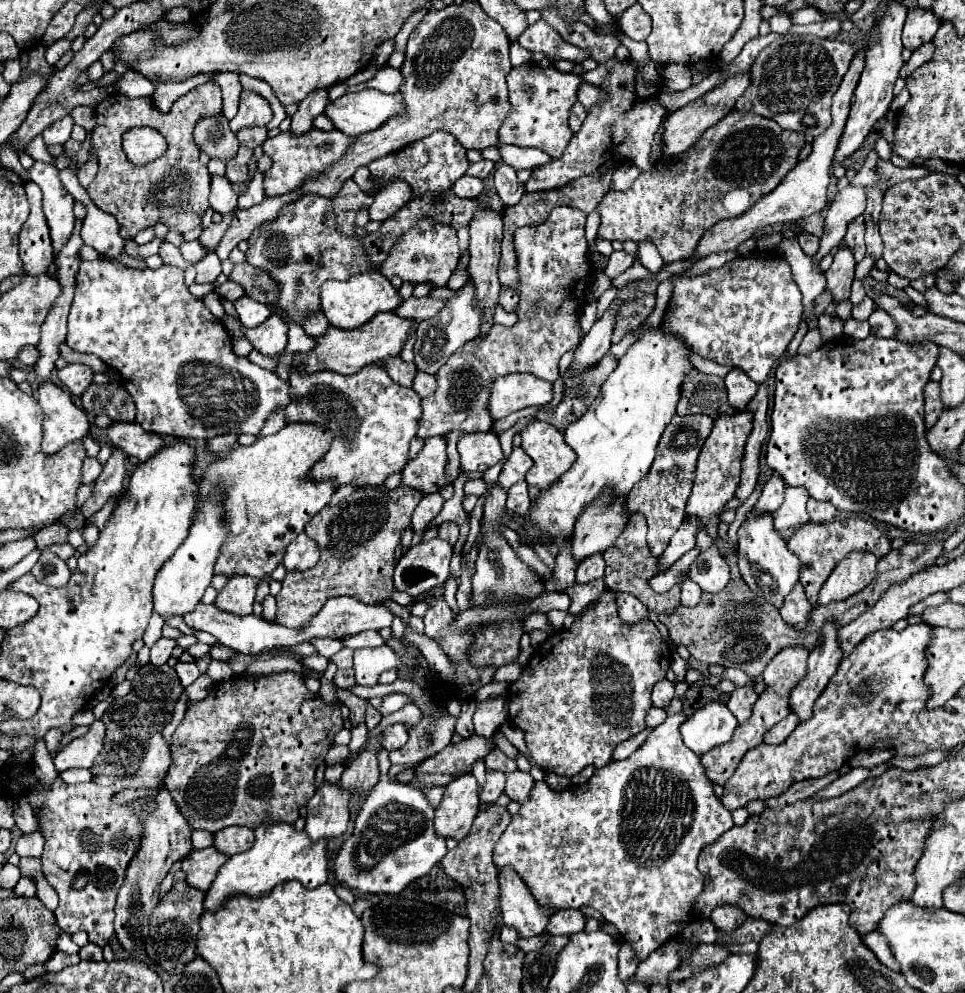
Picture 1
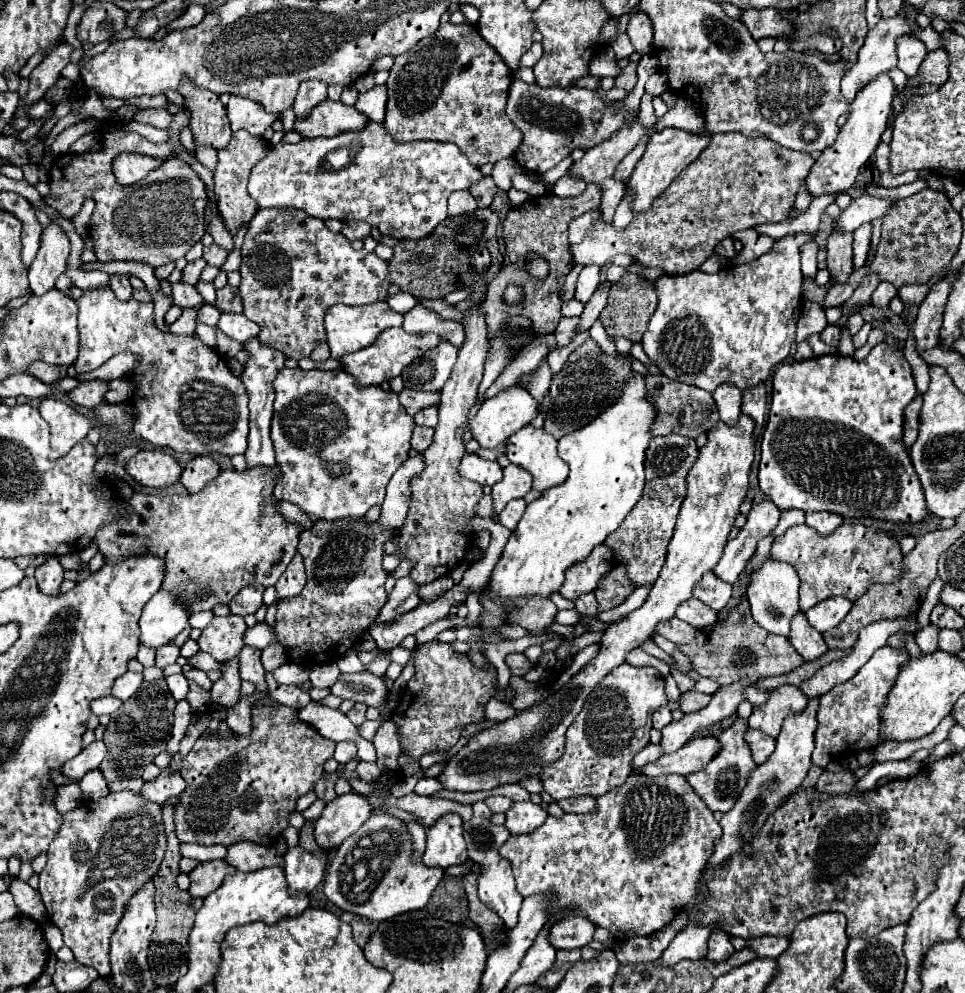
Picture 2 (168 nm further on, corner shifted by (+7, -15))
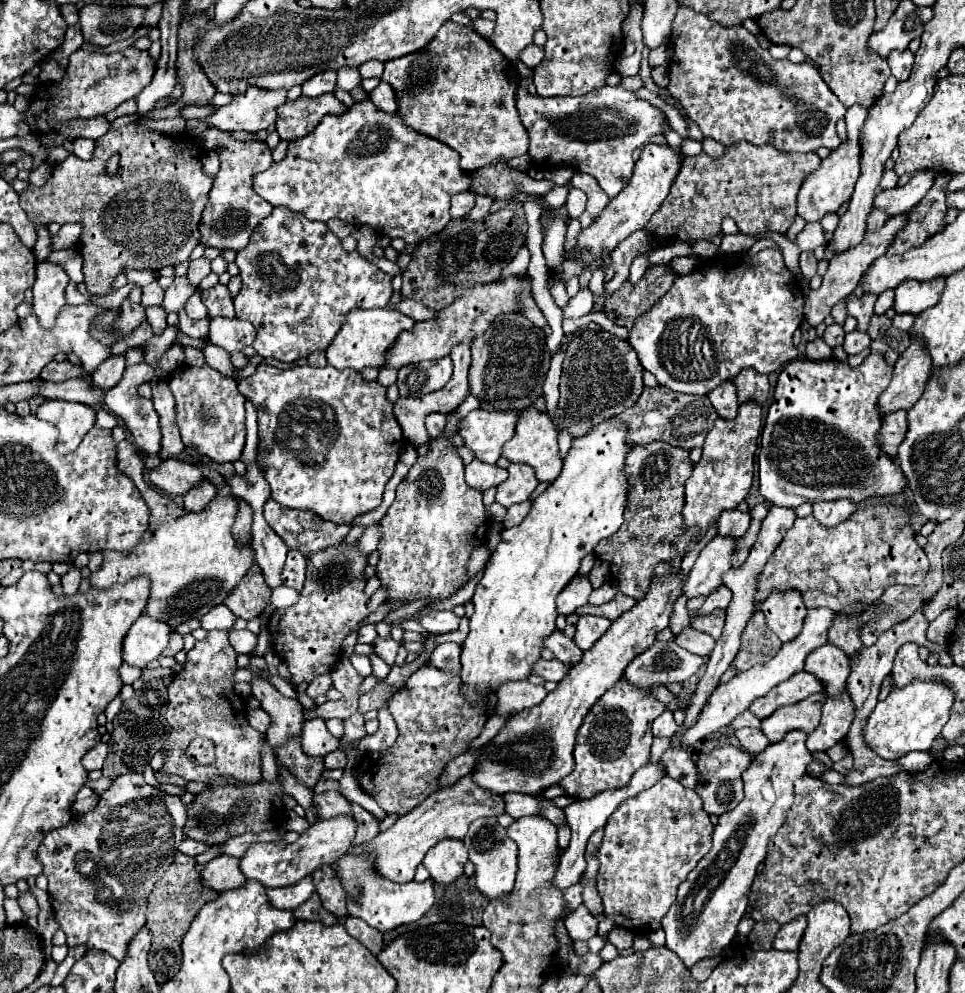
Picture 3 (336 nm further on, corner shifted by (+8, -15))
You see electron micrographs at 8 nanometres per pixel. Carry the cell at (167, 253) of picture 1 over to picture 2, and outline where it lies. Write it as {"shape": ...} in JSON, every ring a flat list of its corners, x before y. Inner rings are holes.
{"shape":[[184,282,172,284,172,294,174,294,174,304,180,306,182,310,188,310,188,308,200,308,200,306,206,304,206,300,196,292,194,286,184,284]]}

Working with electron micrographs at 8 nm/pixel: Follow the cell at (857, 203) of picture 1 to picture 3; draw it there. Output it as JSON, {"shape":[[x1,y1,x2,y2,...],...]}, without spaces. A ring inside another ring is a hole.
{"shape":[[939,168,921,170,911,178,909,184,891,190,881,190,879,194,875,194,873,208,885,212,887,216,897,216,897,212,907,212,909,208,913,208,913,204,917,204,925,196,925,192,929,192,929,188,933,186,933,178,939,172,941,172]]}

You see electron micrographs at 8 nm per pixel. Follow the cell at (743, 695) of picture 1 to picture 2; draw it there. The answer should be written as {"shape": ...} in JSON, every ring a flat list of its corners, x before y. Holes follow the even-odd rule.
{"shape":[[738,718,732,728,724,730,718,738,720,742,720,750,718,750,718,756,714,756,714,760,710,760,710,764,706,764,706,768,698,770,698,772,692,772,686,776,688,784,694,788,694,792,706,802,706,806,712,810,712,812,728,812,734,802,738,800,738,796,742,794,744,786,746,786,746,776,750,770,756,768,754,760,752,760,752,754,750,754,750,748,744,740,744,734,748,730,748,724,746,720]]}

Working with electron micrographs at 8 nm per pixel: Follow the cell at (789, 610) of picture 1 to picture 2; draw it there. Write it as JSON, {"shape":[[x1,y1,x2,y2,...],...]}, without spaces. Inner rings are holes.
{"shape":[[804,612,796,614,792,620,792,632,790,632,790,644,796,648,796,652,804,658,804,662,818,660,824,652,828,652,828,646,818,630,814,630]]}

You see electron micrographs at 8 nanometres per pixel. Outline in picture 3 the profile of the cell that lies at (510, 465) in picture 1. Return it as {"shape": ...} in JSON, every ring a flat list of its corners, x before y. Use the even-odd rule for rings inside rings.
{"shape":[[511,464,507,470,509,470,509,478,497,486,497,502,501,506,525,502,539,484,533,468,525,464]]}

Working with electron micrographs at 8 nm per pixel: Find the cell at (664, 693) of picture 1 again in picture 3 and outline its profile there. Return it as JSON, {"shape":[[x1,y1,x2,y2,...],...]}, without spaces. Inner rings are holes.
{"shape":[[665,710,665,712,653,722,653,736,671,738,671,736,677,732,677,728,679,728,679,726,675,724,671,710]]}

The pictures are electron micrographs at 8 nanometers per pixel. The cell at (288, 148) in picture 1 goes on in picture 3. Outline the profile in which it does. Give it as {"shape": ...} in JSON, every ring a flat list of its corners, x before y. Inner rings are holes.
{"shape":[[363,100,363,102,355,102,345,112,345,116,323,116,323,120,319,122,319,126,309,136,303,136,303,138,297,138,297,140,289,142,289,154,281,162,273,162,265,172,255,174,255,178,253,178,253,190,261,198,265,198,271,206,287,206,293,212,303,212,311,220,327,222,329,218,339,218,339,220,349,222,349,224,367,224,367,226,371,226,379,234,385,234,389,238,403,238,407,244,415,244,415,242,427,240,429,236,433,236,433,234,441,232,441,228,445,228,445,224,451,218,449,216,449,200,451,200,453,194,471,190,471,180,473,178,471,178,469,172,461,172,459,160,461,160,461,156,453,148,445,146,443,142,439,142,435,138,429,138,429,136,423,136,419,132,413,132,411,128,407,128,403,124,401,116,379,112,369,100]]}

